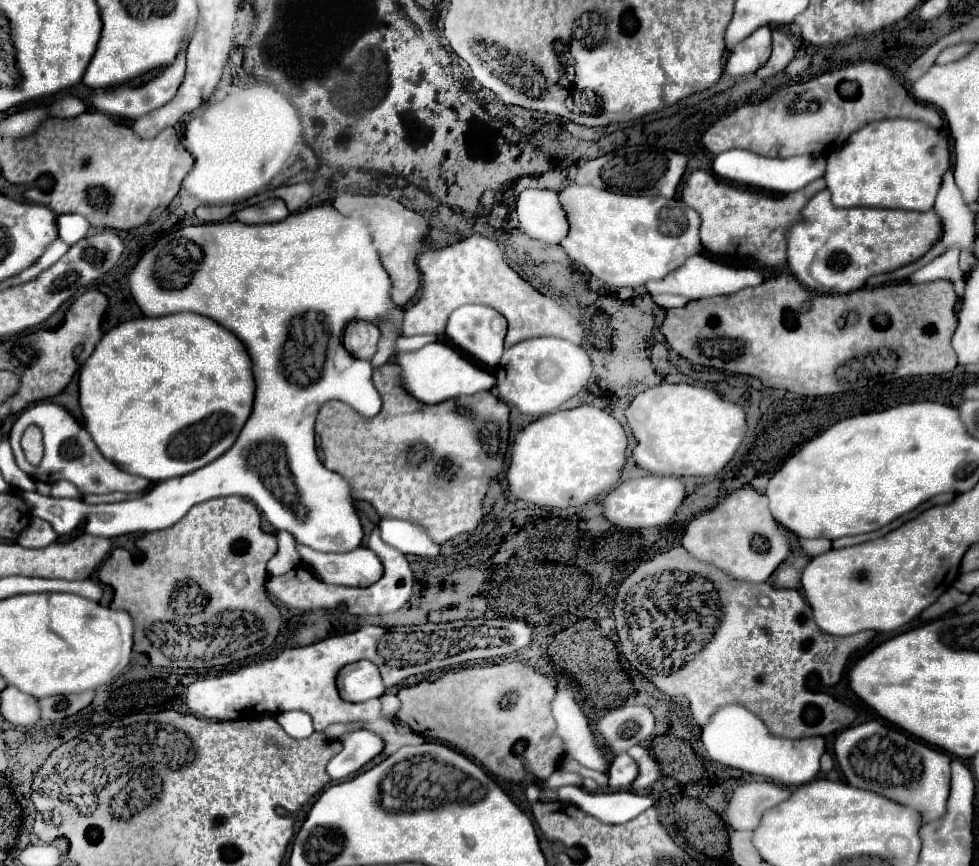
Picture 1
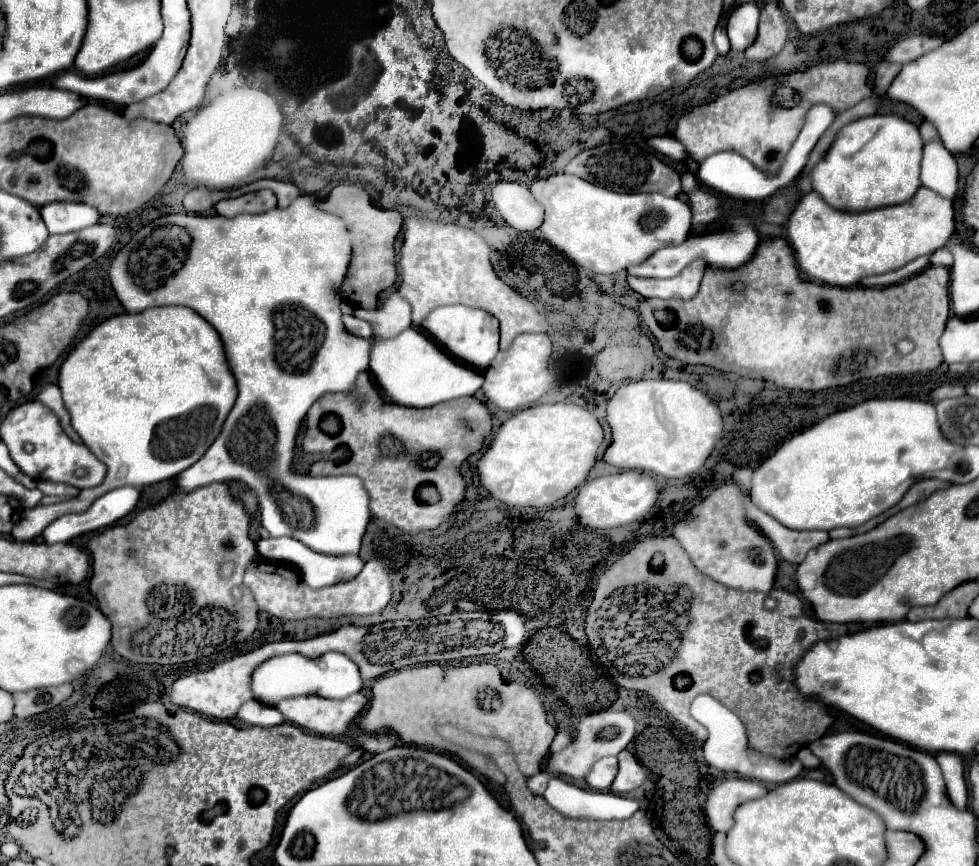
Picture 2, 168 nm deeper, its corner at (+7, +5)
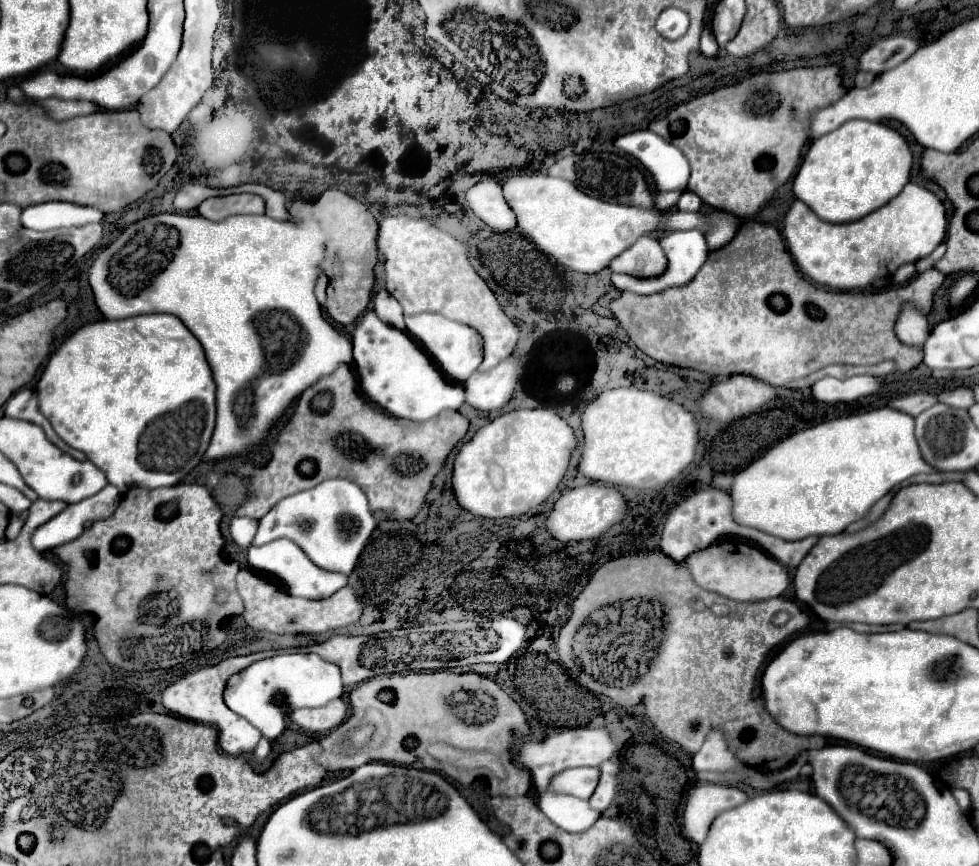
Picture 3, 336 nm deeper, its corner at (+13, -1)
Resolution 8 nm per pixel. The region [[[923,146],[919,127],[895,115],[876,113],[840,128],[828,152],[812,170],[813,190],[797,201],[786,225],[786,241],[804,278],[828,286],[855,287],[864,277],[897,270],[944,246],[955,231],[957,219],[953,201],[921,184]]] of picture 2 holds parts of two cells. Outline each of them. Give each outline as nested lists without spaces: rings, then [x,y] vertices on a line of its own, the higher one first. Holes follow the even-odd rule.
[[[876,113],[857,119],[840,128],[828,152],[812,170],[813,190],[819,192],[821,198],[832,208],[848,212],[863,212],[904,204],[922,187],[920,177],[923,146],[925,143],[922,141],[919,127],[904,118]]]
[[[922,186],[904,204],[884,206],[863,212],[848,212],[832,208],[821,198],[819,192],[811,190],[801,197],[786,225],[787,243],[794,252],[795,263],[804,278],[828,286],[848,288],[859,285],[860,280],[870,275],[884,274],[897,270],[912,260],[936,252],[944,246],[955,231],[953,201],[945,200],[936,192]]]

